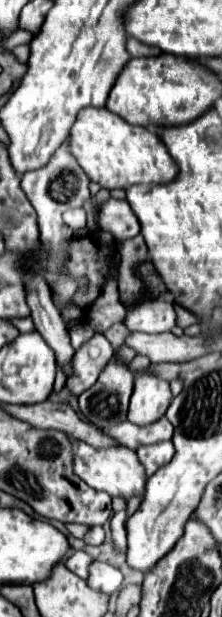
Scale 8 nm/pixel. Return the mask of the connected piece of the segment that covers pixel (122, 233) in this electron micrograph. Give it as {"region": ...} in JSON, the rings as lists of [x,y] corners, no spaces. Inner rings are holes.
{"region":[[[114,200],[102,204],[98,212],[98,226],[110,232],[116,240],[134,238],[140,234],[140,222],[134,218],[134,212],[126,200]]]}

